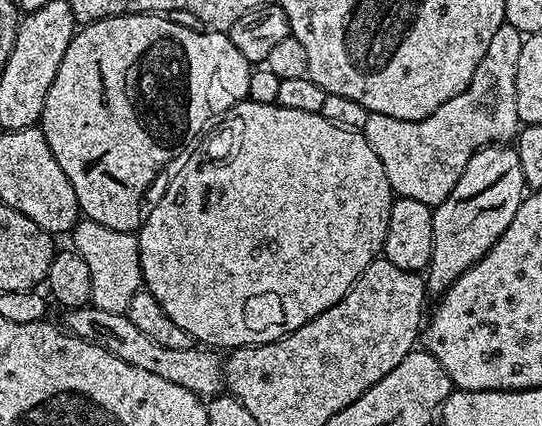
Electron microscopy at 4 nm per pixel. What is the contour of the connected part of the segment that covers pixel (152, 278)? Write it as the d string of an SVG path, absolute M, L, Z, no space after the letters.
M273 101L250 102L237 103L217 120L213 129L201 136L197 146L181 160L182 168L171 177L158 204L145 212L142 226L136 232L145 290L150 291L156 301L160 301L160 309L164 309L164 313L168 313L168 317L172 317L172 321L184 329L184 333L192 333L195 344L206 349L233 349L254 347L257 343L274 343L300 329L300 325L312 321L320 313L332 309L336 301L346 296L360 273L364 273L364 269L368 269L368 265L382 255L384 237L388 233L388 217L396 198L388 181L388 173L384 173L384 165L380 165L380 157L372 153L372 145L368 145L361 131L340 129L320 113L284 109Z

